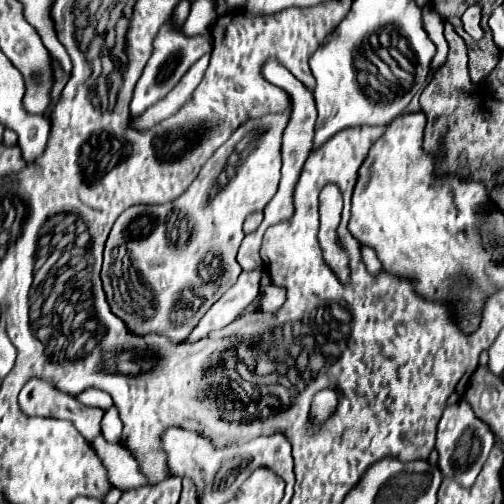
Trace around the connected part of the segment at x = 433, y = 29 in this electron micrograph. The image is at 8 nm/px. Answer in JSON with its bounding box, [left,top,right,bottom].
[423,5,447,72]

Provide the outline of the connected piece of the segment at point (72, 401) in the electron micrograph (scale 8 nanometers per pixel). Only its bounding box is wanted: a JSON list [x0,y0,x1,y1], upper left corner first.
[19,379,103,443]

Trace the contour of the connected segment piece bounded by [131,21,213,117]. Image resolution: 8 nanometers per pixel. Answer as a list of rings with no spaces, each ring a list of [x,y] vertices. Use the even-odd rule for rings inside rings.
[[[171,21],[161,27],[153,41],[153,55],[147,61],[147,67],[135,87],[133,101],[131,101],[131,115],[141,115],[145,109],[149,109],[153,103],[163,99],[177,83],[179,79],[187,73],[187,69],[205,53],[211,53],[211,37],[199,35],[199,37],[187,37],[179,27],[175,27]]]

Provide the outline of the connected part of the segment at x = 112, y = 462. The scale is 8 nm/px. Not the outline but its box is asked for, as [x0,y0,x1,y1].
[95,443,147,491]

